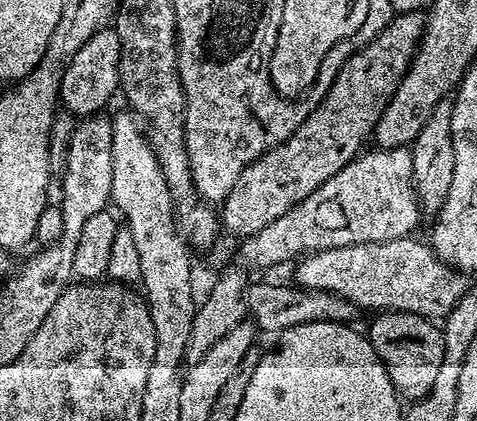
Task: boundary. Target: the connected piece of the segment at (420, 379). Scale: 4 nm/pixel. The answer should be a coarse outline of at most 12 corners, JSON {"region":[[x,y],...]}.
{"region":[[381,311],[366,329],[401,401],[430,394],[444,361],[427,316]]}

